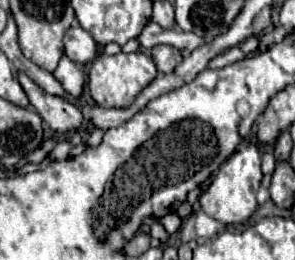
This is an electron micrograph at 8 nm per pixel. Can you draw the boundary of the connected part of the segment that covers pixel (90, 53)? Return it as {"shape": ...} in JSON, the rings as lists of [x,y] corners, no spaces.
{"shape":[[[74,21],[74,25],[68,29],[66,37],[64,37],[64,47],[66,47],[66,55],[74,61],[74,63],[88,63],[96,57],[96,43],[94,39],[90,37],[90,33],[86,33],[78,21]]]}

